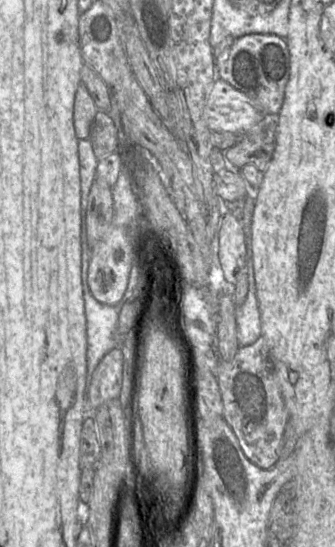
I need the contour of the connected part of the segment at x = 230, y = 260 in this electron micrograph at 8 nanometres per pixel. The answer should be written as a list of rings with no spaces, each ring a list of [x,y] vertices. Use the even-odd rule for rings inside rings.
[[[231,213],[225,214],[221,221],[218,257],[225,279],[235,284],[238,269],[246,264],[246,243],[243,226]]]

